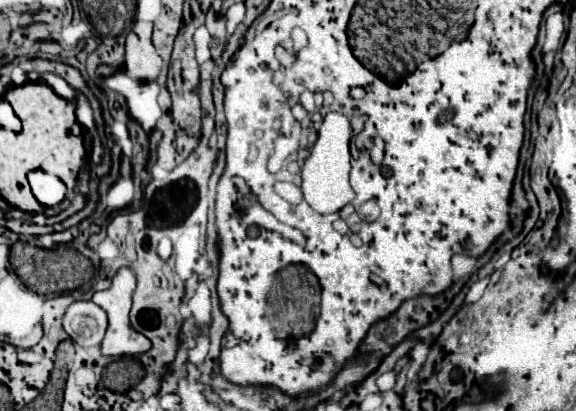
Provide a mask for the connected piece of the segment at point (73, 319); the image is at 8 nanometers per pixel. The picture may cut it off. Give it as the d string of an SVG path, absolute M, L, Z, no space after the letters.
M74 302L64 314L64 330L84 348L100 344L108 326L108 318L94 302Z

